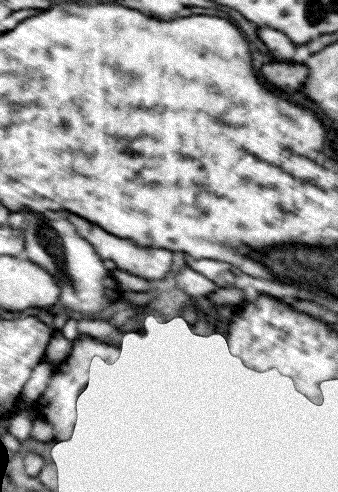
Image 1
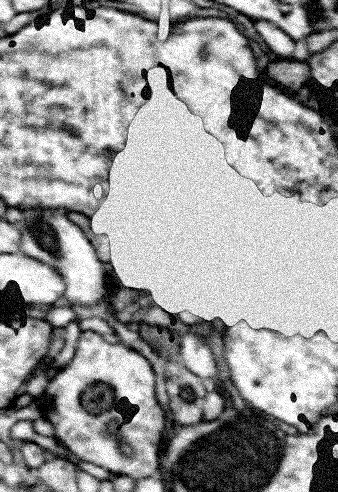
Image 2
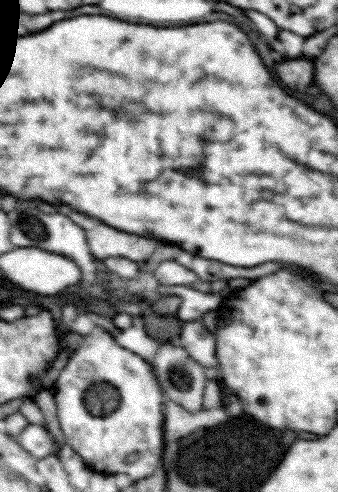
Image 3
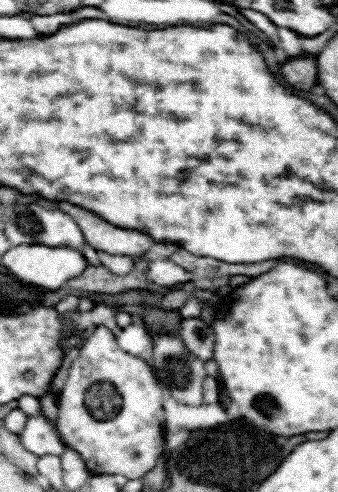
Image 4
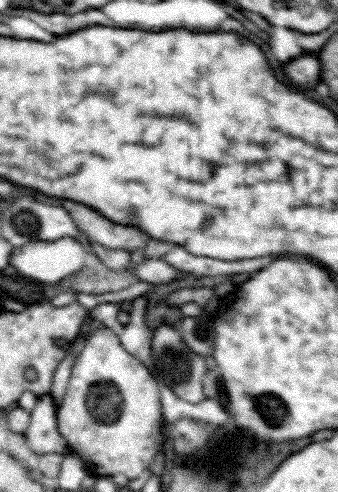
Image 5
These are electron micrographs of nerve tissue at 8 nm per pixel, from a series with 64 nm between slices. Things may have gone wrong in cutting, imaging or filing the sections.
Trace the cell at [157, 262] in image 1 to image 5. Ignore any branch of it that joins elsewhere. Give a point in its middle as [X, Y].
[99, 230]

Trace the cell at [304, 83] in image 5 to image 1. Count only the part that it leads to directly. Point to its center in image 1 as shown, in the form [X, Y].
[287, 77]

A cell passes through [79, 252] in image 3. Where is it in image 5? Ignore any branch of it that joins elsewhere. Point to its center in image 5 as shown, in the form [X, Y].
[27, 220]

